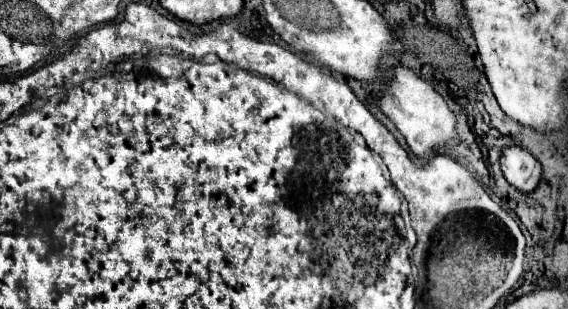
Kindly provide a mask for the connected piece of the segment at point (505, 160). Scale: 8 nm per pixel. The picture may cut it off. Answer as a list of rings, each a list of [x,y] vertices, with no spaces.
[[[518,146],[504,150],[500,168],[504,172],[504,178],[524,194],[534,192],[542,178],[542,164],[530,152]]]

